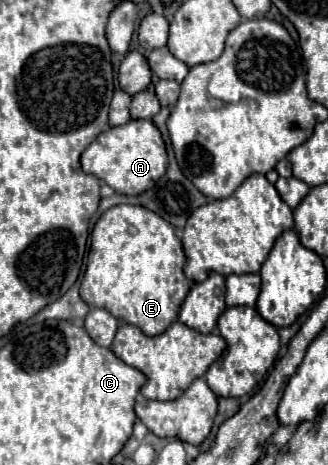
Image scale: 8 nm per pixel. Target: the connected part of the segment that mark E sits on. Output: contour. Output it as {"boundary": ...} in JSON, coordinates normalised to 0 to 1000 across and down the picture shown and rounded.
{"boundary":[[[351,441],[284,488],[247,643],[271,660],[326,665],[351,686],[424,703],[442,720],[485,720],[540,690],[546,660],[582,622],[558,570],[558,527],[521,480],[430,441]]]}

